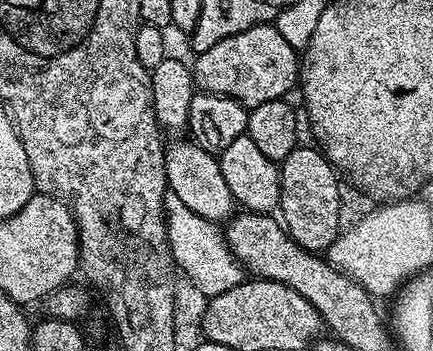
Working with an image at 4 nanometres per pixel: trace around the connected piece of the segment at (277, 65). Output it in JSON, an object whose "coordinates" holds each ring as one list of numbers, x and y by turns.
{"coordinates":[[275,24,255,25,222,43,214,43,210,51,195,54,191,62,192,79,197,90,222,95,242,103,251,111,262,103,284,99,298,85,298,53,276,30]]}

